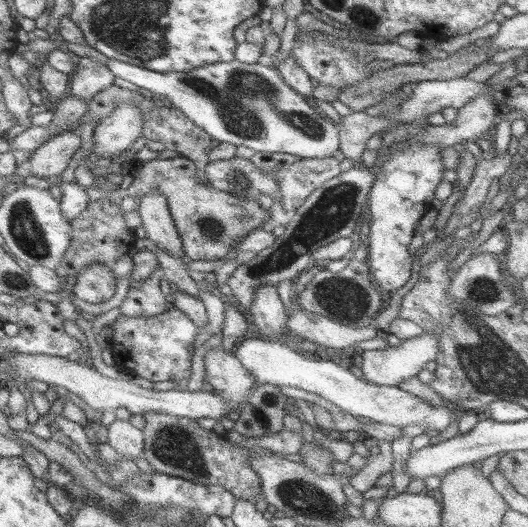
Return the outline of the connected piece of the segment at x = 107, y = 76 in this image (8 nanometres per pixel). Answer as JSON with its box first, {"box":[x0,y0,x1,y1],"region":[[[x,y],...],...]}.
{"box":[71,57,115,102],"region":[[[87,57],[78,59],[79,65],[71,75],[71,96],[89,102],[95,98],[100,91],[111,88],[114,85],[115,75],[101,62]]]}

